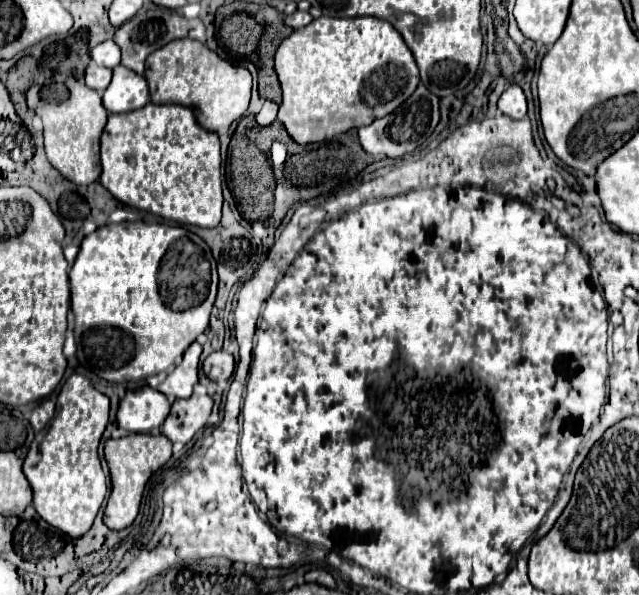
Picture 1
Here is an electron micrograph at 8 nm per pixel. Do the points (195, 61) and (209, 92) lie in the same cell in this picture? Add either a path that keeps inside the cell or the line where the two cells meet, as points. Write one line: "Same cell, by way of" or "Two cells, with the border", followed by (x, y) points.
Same cell, by way of (210, 86)

